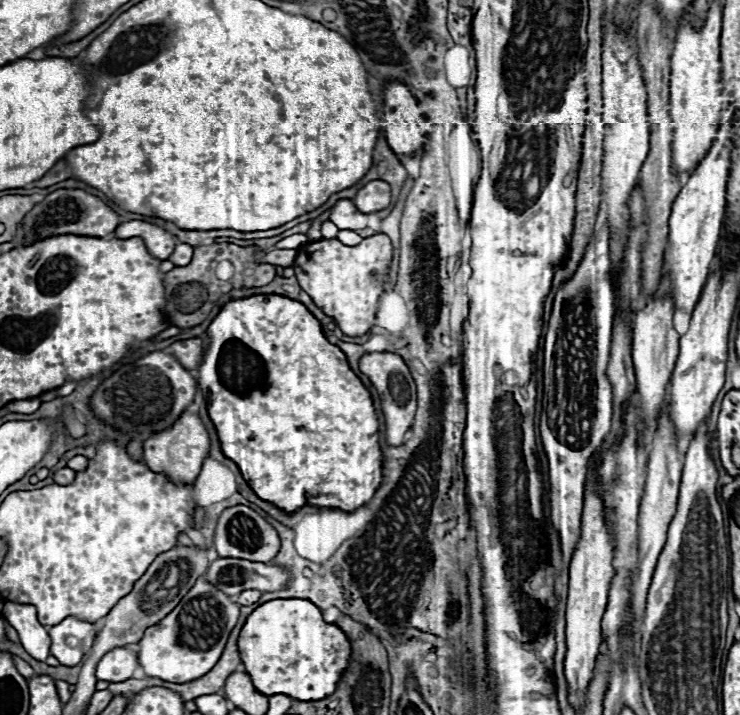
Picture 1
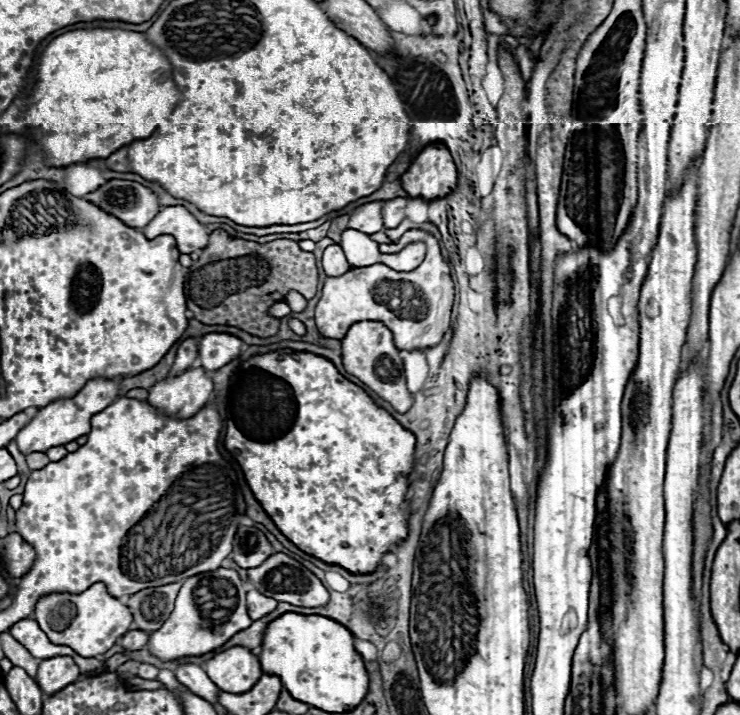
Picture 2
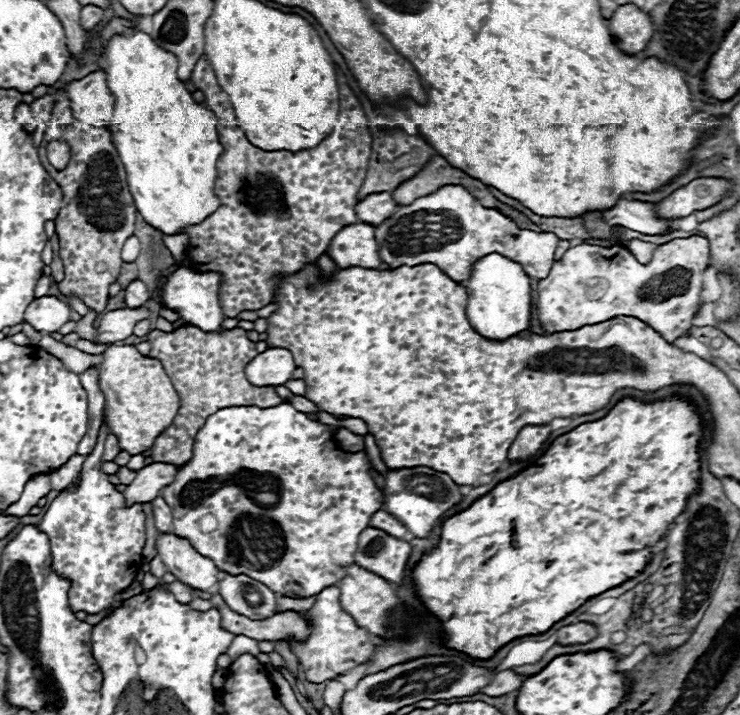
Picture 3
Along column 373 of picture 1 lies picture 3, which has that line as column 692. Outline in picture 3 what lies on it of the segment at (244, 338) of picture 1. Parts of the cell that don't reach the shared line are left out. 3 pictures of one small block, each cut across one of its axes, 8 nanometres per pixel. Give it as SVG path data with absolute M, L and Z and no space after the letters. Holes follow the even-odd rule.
M678 394L664 398L662 402L644 402L644 400L626 396L618 400L604 418L594 420L594 422L584 422L576 426L574 430L558 436L550 444L550 448L544 452L544 456L540 456L534 462L536 466L532 464L518 476L500 482L486 496L478 498L470 508L444 520L438 546L422 556L422 560L416 564L412 574L414 574L418 598L424 602L428 612L432 612L444 626L446 646L454 650L462 650L472 658L480 658L480 660L490 658L496 650L500 650L510 640L518 636L528 636L528 634L542 634L548 628L552 628L552 624L556 624L558 620L574 612L578 606L582 606L588 598L594 598L638 576L652 560L652 548L656 546L656 542L662 540L668 526L686 510L688 500L700 490L700 442L702 442L702 432L704 432L702 426L704 426L704 420L702 420L700 410L692 406L690 400Z

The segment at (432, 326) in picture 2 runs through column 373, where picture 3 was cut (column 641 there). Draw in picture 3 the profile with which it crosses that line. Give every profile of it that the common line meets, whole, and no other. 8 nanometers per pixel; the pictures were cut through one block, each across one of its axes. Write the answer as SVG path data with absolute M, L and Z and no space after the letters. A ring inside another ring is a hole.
M702 236L678 238L658 246L650 264L636 262L630 250L620 244L610 248L578 244L552 264L552 276L540 280L538 320L552 334L600 324L616 316L634 316L652 326L666 342L674 342L694 326L708 264L710 244Z

